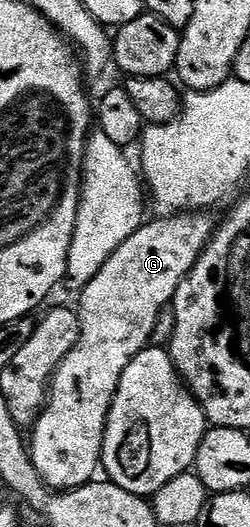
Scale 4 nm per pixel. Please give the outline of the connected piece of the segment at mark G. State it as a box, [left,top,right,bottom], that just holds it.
[29,211,213,491]

